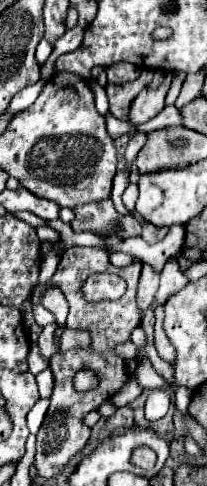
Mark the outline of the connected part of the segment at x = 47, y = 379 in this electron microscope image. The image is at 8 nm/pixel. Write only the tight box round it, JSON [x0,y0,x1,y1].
[37,369,55,399]

